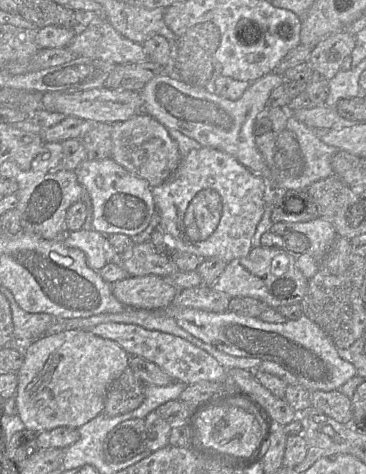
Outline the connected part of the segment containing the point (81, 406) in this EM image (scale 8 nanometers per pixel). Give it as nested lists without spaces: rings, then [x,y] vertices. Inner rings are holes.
[[[67,330],[42,337],[26,348],[23,365],[18,370],[18,383],[16,388],[17,416],[19,416],[24,423],[25,430],[31,431],[35,434],[52,430],[57,427],[70,427],[78,429],[103,412],[108,388],[113,381],[123,374],[127,367],[128,353],[121,346],[119,346],[118,343],[113,340],[97,336],[89,332],[89,330]]]

